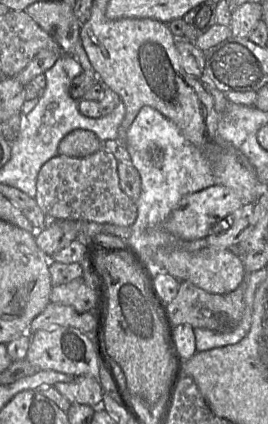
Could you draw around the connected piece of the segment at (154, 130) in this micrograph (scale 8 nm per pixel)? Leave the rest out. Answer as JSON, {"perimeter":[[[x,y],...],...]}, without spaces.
{"perimeter":[[[140,109],[126,133],[125,147],[130,163],[141,177],[141,193],[135,201],[137,218],[132,233],[160,229],[180,200],[191,193],[216,184],[212,165],[203,151],[193,145],[174,122],[156,109]]]}

